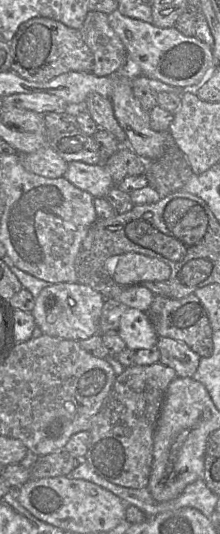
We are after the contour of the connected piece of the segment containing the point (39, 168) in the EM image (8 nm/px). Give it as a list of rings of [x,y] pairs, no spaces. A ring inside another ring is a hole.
[[[49,146],[20,155],[21,163],[27,171],[47,178],[62,177],[68,168],[68,162]]]

